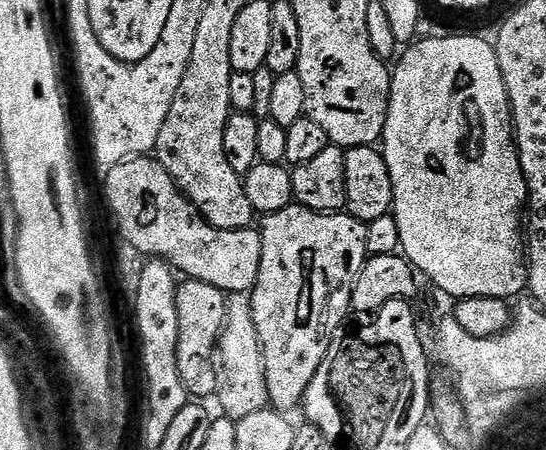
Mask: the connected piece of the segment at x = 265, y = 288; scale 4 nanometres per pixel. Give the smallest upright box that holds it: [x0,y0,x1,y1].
[250,203,369,411]

